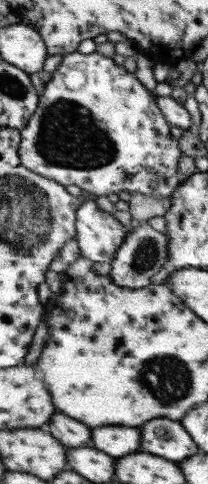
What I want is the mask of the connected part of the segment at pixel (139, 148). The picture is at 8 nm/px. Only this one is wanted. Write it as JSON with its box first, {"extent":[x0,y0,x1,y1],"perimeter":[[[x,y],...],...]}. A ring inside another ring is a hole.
{"extent":[19,51,188,200],"perimeter":[[[97,51],[89,55],[84,53],[72,53],[64,56],[64,61],[60,67],[52,73],[49,81],[44,85],[40,96],[40,103],[34,115],[30,118],[28,125],[21,129],[22,141],[19,147],[19,154],[23,160],[23,164],[32,171],[38,172],[44,177],[55,179],[58,183],[66,185],[77,185],[82,190],[88,191],[96,196],[107,196],[110,194],[119,194],[122,191],[128,193],[140,193],[140,195],[148,195],[148,197],[162,197],[164,200],[172,200],[172,195],[178,191],[179,185],[183,184],[188,178],[182,178],[180,182],[180,174],[176,173],[178,169],[178,161],[180,161],[180,147],[178,139],[172,138],[170,131],[171,124],[163,114],[161,107],[157,103],[157,95],[150,91],[148,87],[142,85],[138,81],[136,74],[126,71],[126,67],[118,66],[114,63],[111,56],[106,57]]]}

